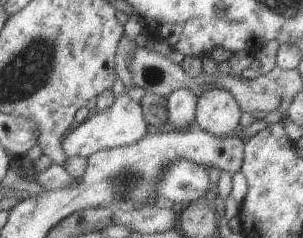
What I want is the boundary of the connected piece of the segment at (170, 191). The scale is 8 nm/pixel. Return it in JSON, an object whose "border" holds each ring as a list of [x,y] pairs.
{"border":[[[176,159],[164,169],[164,177],[156,183],[156,197],[170,199],[182,208],[200,197],[205,197],[210,187],[210,175],[204,165],[190,159]]]}

